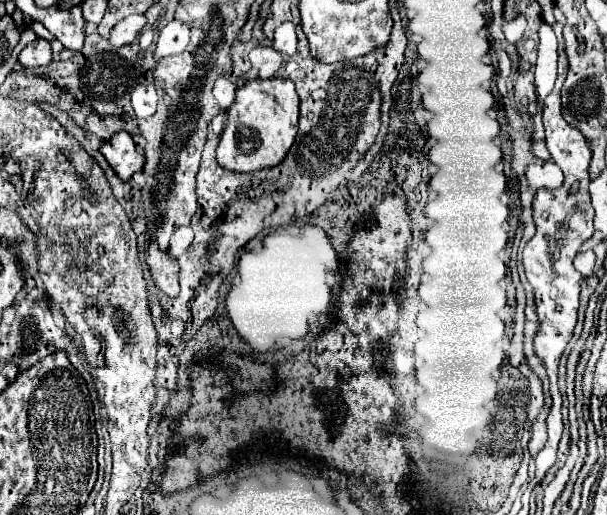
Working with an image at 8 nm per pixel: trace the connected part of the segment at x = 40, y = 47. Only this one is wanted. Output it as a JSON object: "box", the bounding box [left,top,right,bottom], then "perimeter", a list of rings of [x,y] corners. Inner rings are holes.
{"box":[19,39,51,67],"perimeter":[[[35,39],[19,53],[19,63],[23,67],[39,67],[49,65],[51,61],[51,45],[45,39]]]}

